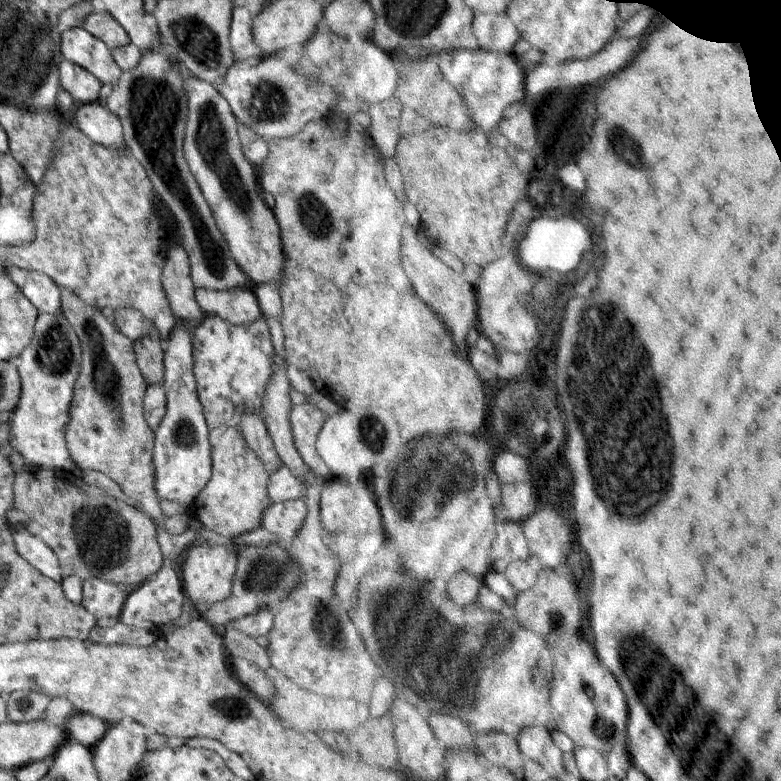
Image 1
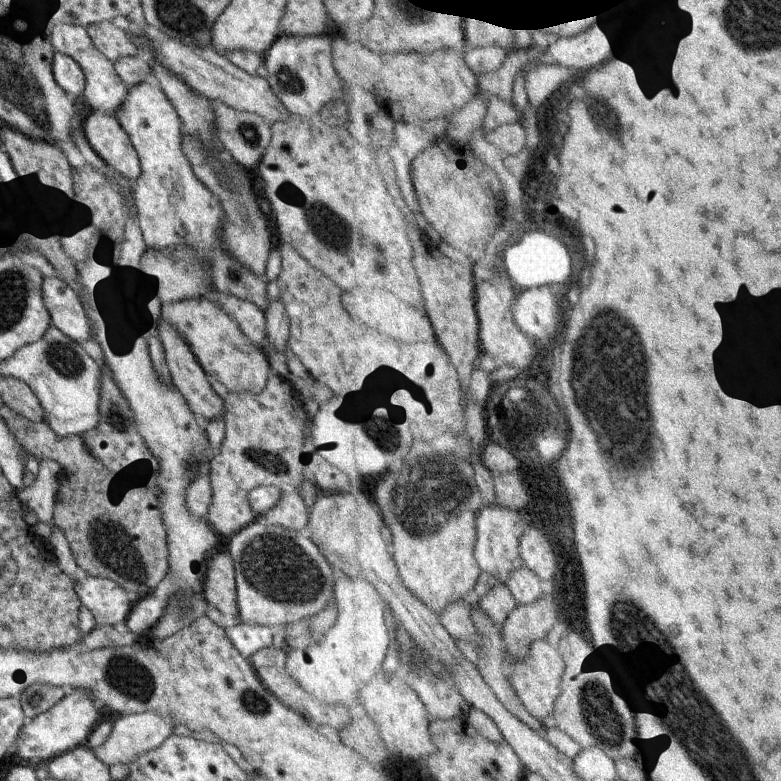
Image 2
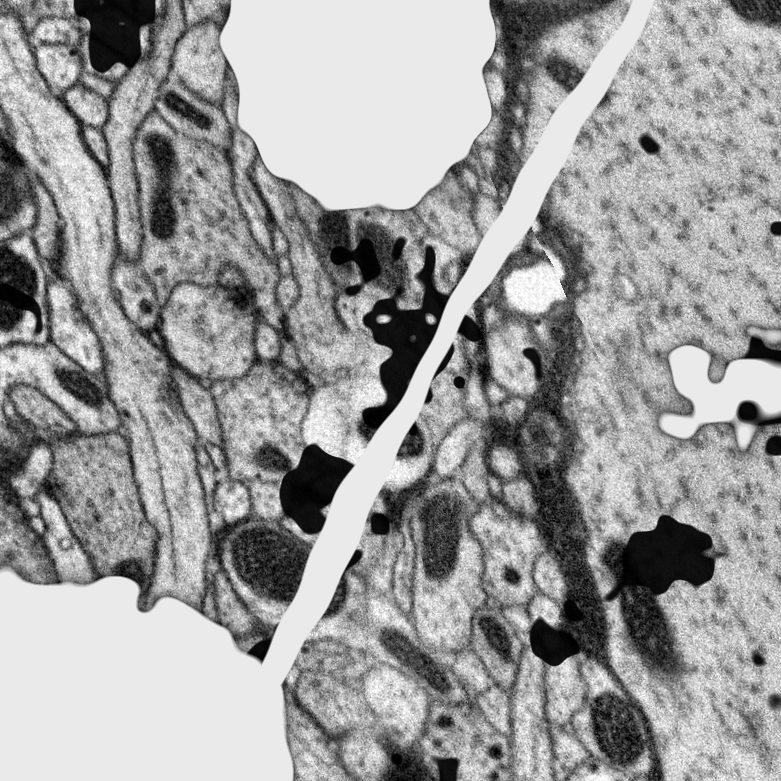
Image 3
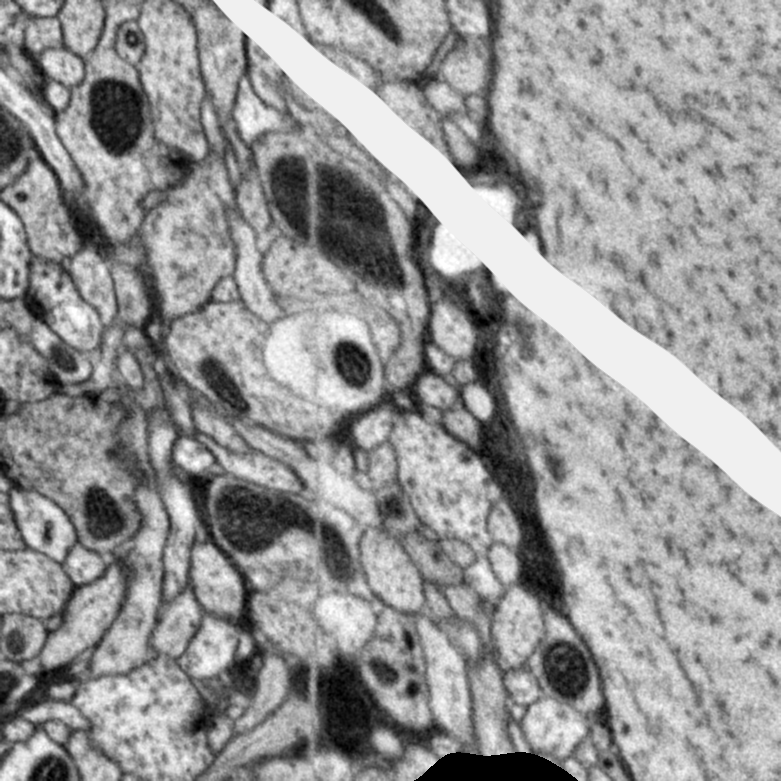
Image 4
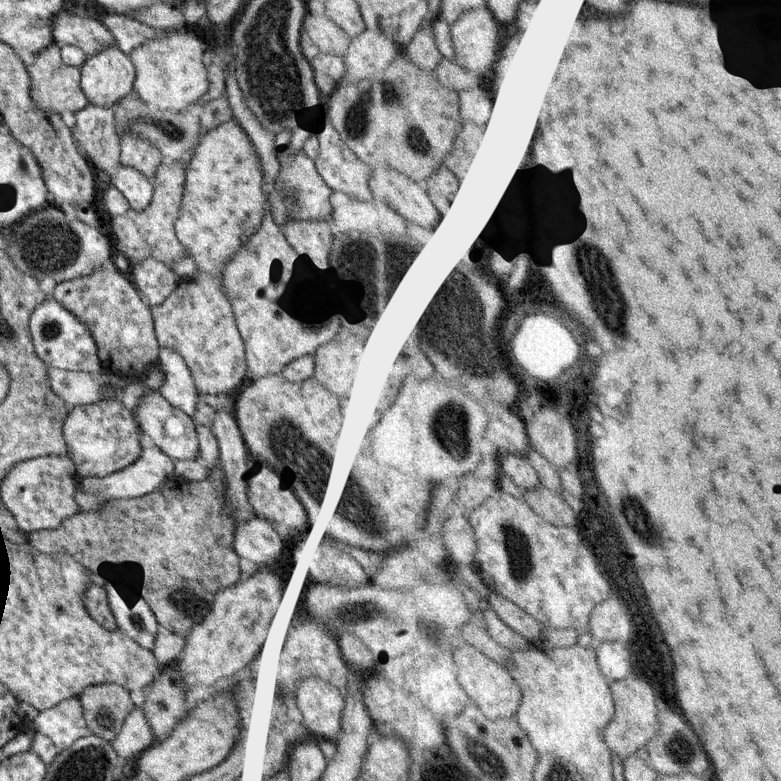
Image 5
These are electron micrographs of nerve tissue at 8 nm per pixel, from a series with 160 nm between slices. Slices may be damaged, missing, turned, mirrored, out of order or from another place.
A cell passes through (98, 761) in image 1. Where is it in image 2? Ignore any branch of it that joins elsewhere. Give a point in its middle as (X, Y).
(131, 735)

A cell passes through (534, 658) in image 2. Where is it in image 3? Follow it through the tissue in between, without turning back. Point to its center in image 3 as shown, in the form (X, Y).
(566, 695)

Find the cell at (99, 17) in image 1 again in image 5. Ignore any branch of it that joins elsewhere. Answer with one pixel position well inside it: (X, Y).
(134, 151)

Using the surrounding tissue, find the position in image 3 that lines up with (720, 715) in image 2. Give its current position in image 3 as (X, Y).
(727, 712)

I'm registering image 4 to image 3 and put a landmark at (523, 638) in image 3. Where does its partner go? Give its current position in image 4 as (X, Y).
(475, 578)

